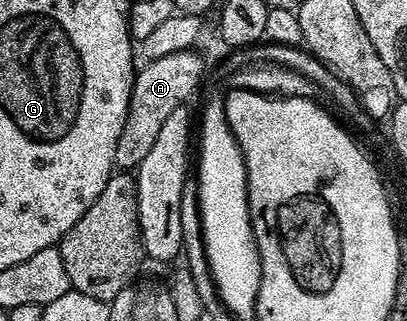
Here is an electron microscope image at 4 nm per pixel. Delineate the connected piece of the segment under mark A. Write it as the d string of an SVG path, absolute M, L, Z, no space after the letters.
M199 50L169 53L167 57L149 60L146 67L137 70L132 82L131 101L128 106L126 125L118 139L115 149L116 167L122 171L132 171L140 166L143 158L150 153L166 117L174 109L185 106L188 98L200 87L200 78L204 75L204 59Z

